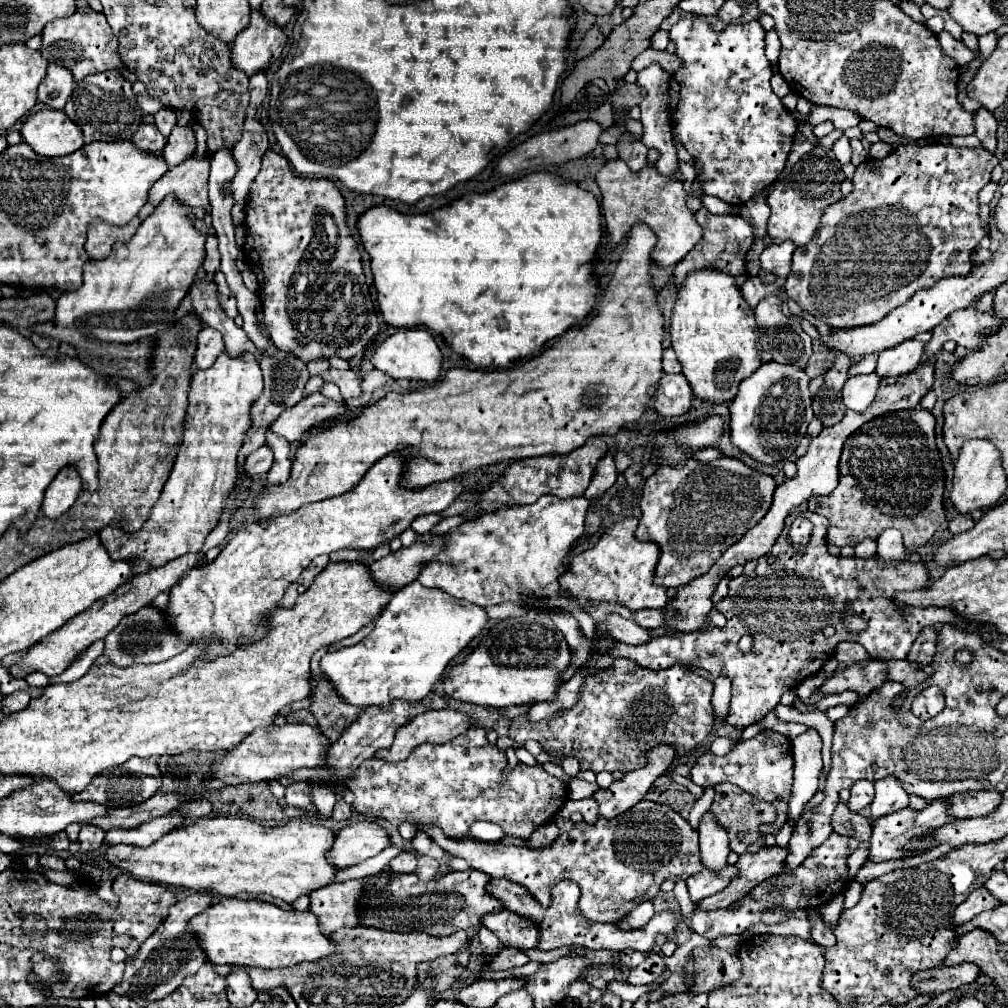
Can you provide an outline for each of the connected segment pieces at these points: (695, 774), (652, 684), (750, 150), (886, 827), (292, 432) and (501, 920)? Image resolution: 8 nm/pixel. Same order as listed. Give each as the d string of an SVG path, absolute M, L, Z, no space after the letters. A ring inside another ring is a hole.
M770 730L770 732L764 734L764 738L738 740L736 746L724 756L716 756L712 752L706 752L694 764L694 768L690 772L690 778L700 788L716 786L724 780L734 782L732 778L772 778L772 790L786 790L786 788L792 786L792 776L790 776L792 768L794 768L794 758L792 758L792 752L790 752L790 740L784 734L778 734L778 732Z
M620 658L610 668L584 680L574 708L538 722L530 722L526 714L516 716L510 724L508 738L516 744L536 740L544 752L564 758L572 756L580 762L582 770L596 774L614 770L630 772L646 766L648 750L660 744L674 746L680 758L704 742L714 728L710 698L712 684L682 664L654 672Z
M682 18L672 26L670 38L676 44L676 56L682 60L682 66L672 74L668 90L672 138L694 156L696 166L700 168L696 178L702 182L704 194L716 196L732 206L742 206L756 194L764 192L782 174L798 130L796 120L770 88L772 66L764 54L764 30L758 20L728 24L722 32L716 32L702 18ZM694 52L760 52L760 68L720 54L706 54L694 62Z
M934 800L920 812L904 808L894 816L882 816L882 820L872 822L868 860L894 860L902 856L898 846L906 844L906 840L914 840L914 836L926 834L928 828L938 828L948 822L950 818L946 816L946 800Z
M314 392L312 396L294 404L294 408L286 408L270 426L270 430L278 436L284 436L288 442L296 442L302 440L314 426L338 416L344 406L344 400L336 402L324 398L320 392Z
M506 910L496 914L488 914L480 920L490 932L494 932L504 948L534 948L538 944L538 930L530 920L522 920L522 916L514 916Z

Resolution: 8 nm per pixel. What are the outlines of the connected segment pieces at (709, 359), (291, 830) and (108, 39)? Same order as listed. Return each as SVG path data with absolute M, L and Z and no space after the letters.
M692 272L692 276L686 276L686 284L676 294L670 322L670 340L682 364L682 374L702 402L722 404L734 400L740 382L762 364L754 312L742 300L740 290L734 288L734 280L722 272Z
M216 816L196 818L190 826L170 830L146 848L126 846L126 858L118 862L116 846L108 846L102 858L144 882L174 888L186 886L194 892L214 890L222 896L236 896L242 892L270 894L284 902L294 902L298 896L334 882L336 868L326 864L326 852L332 842L332 830L302 820L290 820L284 826L270 828L250 818Z
M82 6L72 16L50 22L42 32L40 54L50 64L60 64L70 68L76 80L82 80L84 76L106 72L106 70L124 68L124 62L118 56L118 38L112 34L112 28L108 26L104 14L94 12L90 6Z

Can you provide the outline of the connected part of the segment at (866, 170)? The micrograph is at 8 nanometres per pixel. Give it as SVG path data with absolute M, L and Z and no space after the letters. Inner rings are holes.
M942 144L914 146L906 148L898 162L898 172L902 172L906 180L892 180L892 154L882 160L868 158L856 168L852 178L854 190L838 204L826 208L810 244L794 250L792 270L784 286L786 296L804 312L824 320L830 328L854 328L882 320L896 306L906 304L914 292L932 288L946 276L966 276L972 268L970 254L986 236L986 228L978 216L978 192L990 182L990 172L996 162L998 158L982 148L970 150Z

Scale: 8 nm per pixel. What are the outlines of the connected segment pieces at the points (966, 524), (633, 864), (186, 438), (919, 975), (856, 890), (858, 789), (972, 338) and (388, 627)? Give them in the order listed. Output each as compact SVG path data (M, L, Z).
M960 514L960 516L956 516L956 518L952 518L952 520L950 520L948 530L950 530L950 532L956 536L956 534L960 534L960 532L970 530L972 526L974 526L972 516L970 516L970 514Z
M640 800L634 808L624 812L622 816L614 820L598 818L596 824L586 824L584 820L574 824L572 832L562 834L552 846L548 848L518 848L518 846L504 846L498 842L480 842L474 838L448 838L442 828L432 824L416 824L418 832L424 832L430 840L434 840L446 854L458 856L466 860L474 870L480 870L492 878L506 876L508 880L514 880L516 884L522 884L544 908L550 906L550 890L562 882L562 880L574 880L580 886L580 902L578 912L594 922L620 922L624 916L628 916L636 906L640 906L646 900L652 900L660 892L660 884L664 880L686 880L688 876L702 870L700 862L700 850L698 850L698 834L692 830L692 826L676 814L670 806Z
M218 356L212 368L192 376L184 434L174 458L174 468L140 532L122 532L118 526L104 528L98 538L112 560L134 562L132 576L160 568L184 554L200 552L206 536L218 526L226 496L236 482L236 456L250 428L252 402L262 394L262 372L254 356Z
M958 964L952 968L930 968L916 972L912 976L912 988L922 994L922 996L932 996L932 994L942 994L956 990L964 984L970 984L978 978L980 968L976 964Z
M851 881L844 894L844 909L854 908L858 902L860 902L860 896L862 896L862 884L856 881Z
M858 780L852 790L850 790L850 800L848 800L848 808L852 812L860 812L866 806L870 806L872 798L874 798L874 784L868 780Z
M974 306L964 308L964 310L957 310L942 321L938 328L934 328L932 340L926 344L926 352L924 352L922 358L926 360L932 354L938 354L946 340L954 340L956 344L960 344L960 346L964 346L968 350L976 350L986 340L986 336L982 336L982 332L986 328L992 334L998 330L998 322L994 320L992 312L978 314L974 310Z
M414 580L392 596L388 608L376 620L374 630L362 642L350 648L328 652L320 660L320 670L330 680L338 696L352 706L358 706L358 708L378 706L382 710L388 710L394 700L404 700L414 704L424 700L430 694L432 686L440 680L448 662L456 654L460 654L476 634L482 632L486 618L488 616L480 606L464 600L454 600L442 590L426 588L418 580Z

